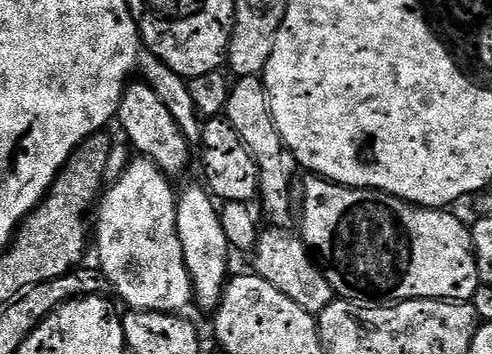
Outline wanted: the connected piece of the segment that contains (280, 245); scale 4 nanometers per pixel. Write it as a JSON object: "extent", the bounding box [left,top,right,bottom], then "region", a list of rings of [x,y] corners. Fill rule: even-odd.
{"extent":[251,226,334,316],"region":[[[269,226],[268,231],[261,230],[256,236],[254,254],[251,256],[255,274],[261,275],[278,293],[284,293],[290,297],[290,301],[306,309],[306,313],[319,316],[320,312],[330,305],[334,298],[334,292],[330,281],[326,281],[324,272],[319,263],[312,258],[311,251],[304,244],[299,234],[284,235],[281,228]],[[256,255],[256,256],[255,256]]]}

